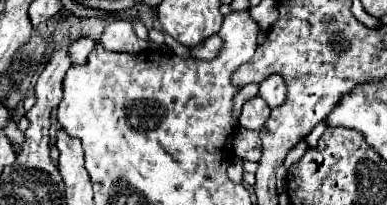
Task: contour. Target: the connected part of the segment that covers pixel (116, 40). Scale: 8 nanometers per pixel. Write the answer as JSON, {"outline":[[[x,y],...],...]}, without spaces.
{"outline":[[[123,19],[111,21],[105,27],[105,31],[101,33],[99,43],[103,45],[103,49],[117,51],[117,53],[141,53],[141,51],[147,49],[147,43],[141,41],[135,35],[131,23],[123,21]]]}

